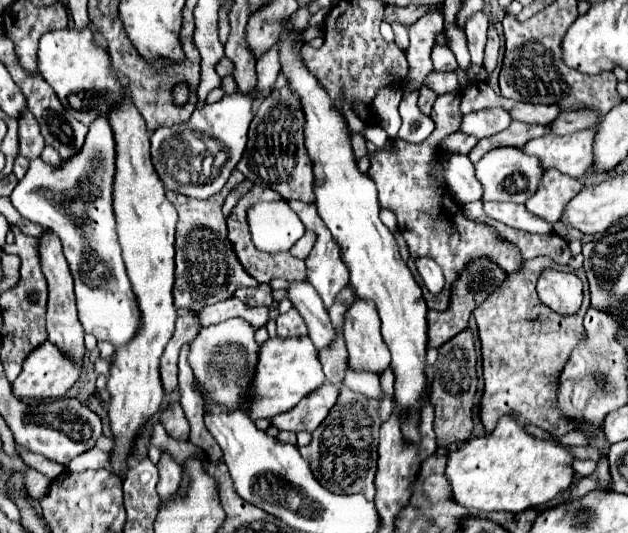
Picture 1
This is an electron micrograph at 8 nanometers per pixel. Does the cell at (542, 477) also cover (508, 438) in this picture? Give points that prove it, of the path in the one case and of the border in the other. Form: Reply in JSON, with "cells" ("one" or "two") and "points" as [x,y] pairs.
{"cells":"one","points":[[529,451]]}

